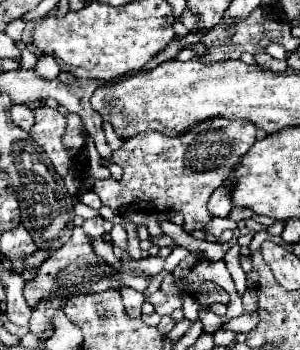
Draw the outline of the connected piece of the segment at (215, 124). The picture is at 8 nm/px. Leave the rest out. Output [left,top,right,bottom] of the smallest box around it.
[91,116,257,232]

